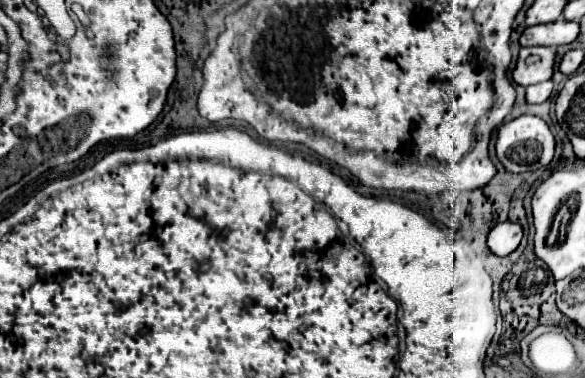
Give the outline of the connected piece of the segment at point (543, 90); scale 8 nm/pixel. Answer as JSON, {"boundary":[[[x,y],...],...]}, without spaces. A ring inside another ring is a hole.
{"boundary":[[[543,81],[543,83],[529,85],[525,89],[525,101],[527,103],[543,103],[551,95],[551,91],[553,91],[553,83],[551,81]]]}

